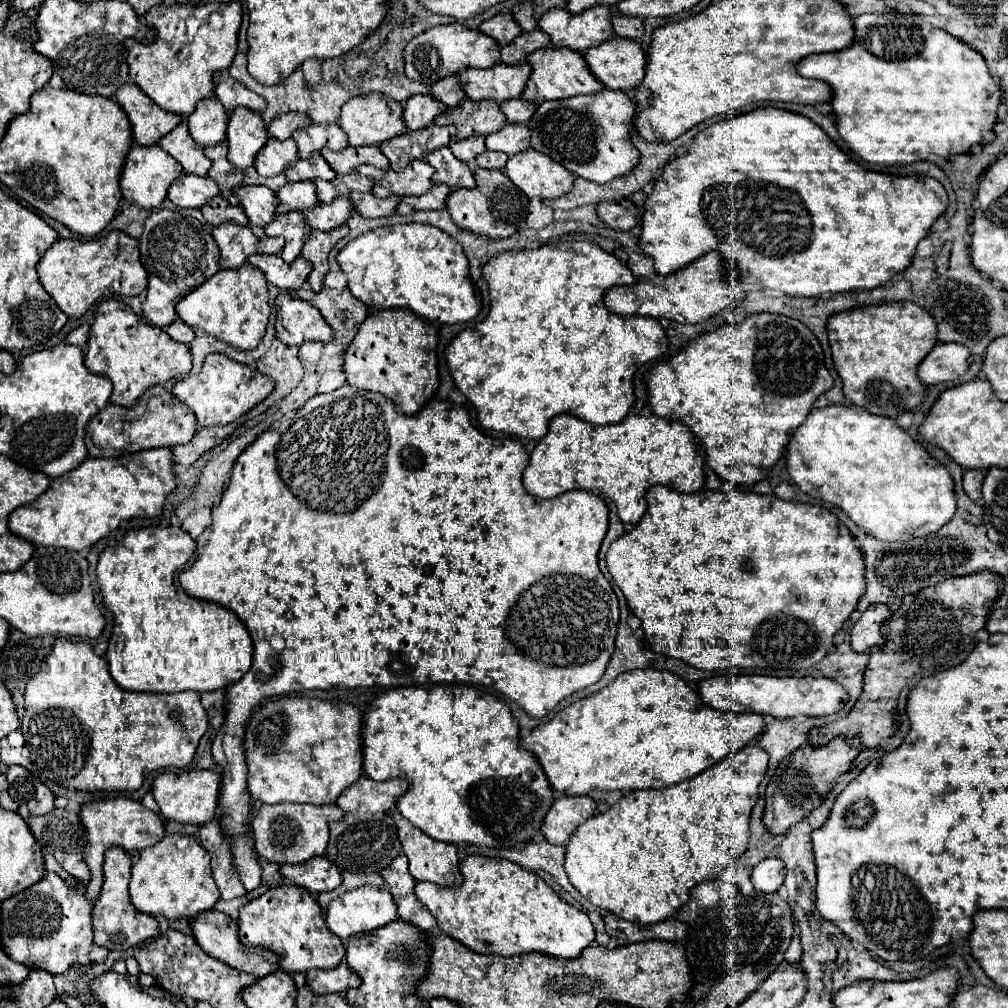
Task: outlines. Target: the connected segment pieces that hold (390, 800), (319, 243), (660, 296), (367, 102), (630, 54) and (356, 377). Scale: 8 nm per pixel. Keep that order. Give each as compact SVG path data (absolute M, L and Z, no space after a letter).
M361 776L353 786L343 790L337 798L337 806L345 812L339 822L331 822L331 838L325 856L339 868L347 872L381 872L387 868L399 854L401 842L397 838L397 828L393 820L385 814L395 806L397 796L407 790L407 782L403 778L391 778L383 782L375 782L367 776Z
M343 224L339 228L333 228L329 232L319 232L319 230L313 230L301 250L301 256L307 258L311 264L313 264L313 270L307 278L307 284L311 286L311 290L319 292L319 288L323 288L323 276L329 272L329 266L327 266L327 256L331 252L331 248L337 244L339 238L347 236L349 234L349 228Z
M709 252L669 276L653 274L647 278L639 278L633 286L613 286L605 292L603 302L611 312L623 316L639 314L651 318L667 318L681 324L697 324L725 308L733 308L735 304L739 304L739 300L743 300L743 296L745 294L739 282L731 284L723 278L719 252Z
M365 94L365 96L355 96L343 104L337 124L349 136L349 146L367 146L367 144L379 146L381 142L405 132L401 114L403 114L403 106L397 100L387 98L385 102L383 94Z
M613 38L585 52L591 72L611 90L629 90L645 78L647 58L639 42Z
M409 308L373 310L359 326L353 342L343 354L343 372L347 384L379 392L393 400L393 404L407 416L417 414L439 386L437 380L437 328L421 320Z

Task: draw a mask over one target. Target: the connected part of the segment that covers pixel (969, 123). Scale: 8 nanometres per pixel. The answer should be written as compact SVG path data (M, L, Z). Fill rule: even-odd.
M885 12L885 14L859 14L853 18L853 30L855 30L855 38L851 42L851 46L839 50L839 52L827 52L827 54L811 54L805 56L799 64L797 64L797 72L803 78L815 78L821 82L827 82L833 90L833 98L831 98L831 108L835 112L837 118L837 132L839 136L847 142L847 146L859 154L863 160L879 164L879 166L899 166L899 164L911 164L911 162L919 162L919 160L927 160L929 154L937 154L941 158L949 158L953 154L963 154L969 152L975 144L983 142L981 132L983 130L991 130L993 124L997 122L997 106L1001 102L1001 90L995 84L995 80L989 74L989 68L983 60L983 56L979 52L975 52L969 44L963 44L961 40L953 38L949 32L931 26L929 22L925 22L923 18L915 16L915 14L899 14L899 12Z

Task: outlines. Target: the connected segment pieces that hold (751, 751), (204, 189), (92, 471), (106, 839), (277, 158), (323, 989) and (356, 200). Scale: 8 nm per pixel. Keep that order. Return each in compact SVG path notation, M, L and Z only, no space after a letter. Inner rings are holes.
M749 744L733 754L729 754L727 758L723 758L721 762L717 762L715 766L711 766L709 770L689 778L689 780L683 780L681 784L675 784L675 786L667 786L667 788L661 788L661 790L633 790L629 794L625 794L615 806L611 806L607 812L603 814L597 814L597 816L591 816L587 822L579 824L577 830L571 834L567 846L565 846L565 872L569 876L569 882L575 886L575 890L585 896L591 904L603 908L603 910L609 910L625 920L631 920L631 922L643 922L643 924L651 924L651 922L659 922L659 920L665 920L669 916L673 916L683 904L687 904L689 900L689 890L703 882L703 880L711 880L717 876L717 872L721 872L727 864L737 864L739 856L747 850L747 840L749 840L749 814L757 802L757 790L759 790L759 784L767 772L767 762L769 762L769 754L759 748L757 744Z
M181 174L171 184L167 198L179 208L201 208L207 200L211 200L217 194L219 194L219 188L211 178Z
M171 448L143 450L139 454L147 454L147 464L139 462L133 454L109 460L87 458L79 468L51 482L51 494L59 494L57 512L51 506L39 508L39 504L19 506L9 516L9 532L35 546L55 546L79 552L91 548L123 520L159 516L165 496L175 488L175 476L171 472L173 454Z
M105 798L105 800L91 800L83 804L79 812L81 824L85 828L85 846L83 846L83 858L91 870L91 884L87 884L87 896L97 900L103 884L103 854L111 846L121 846L127 852L129 850L143 850L151 844L157 844L165 836L165 820L147 810L141 802L131 798Z
M269 138L255 156L255 168L261 176L275 176L281 174L295 160L297 160L297 144L293 138L287 140Z
M343 962L333 970L309 970L305 978L307 978L307 986L317 996L331 992L345 992L347 988L357 988L361 984L361 980Z
M353 192L349 196L351 204L353 204L353 210L359 214L359 216L365 216L365 218L381 218L381 216L389 216L395 212L395 206L399 204L399 198L395 194L387 196L387 198L377 198L373 194L359 194L359 192Z

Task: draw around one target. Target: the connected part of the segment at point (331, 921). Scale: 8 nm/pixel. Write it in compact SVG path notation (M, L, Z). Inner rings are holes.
M361 886L361 888L355 888L351 892L345 892L343 896L335 898L327 912L325 912L325 922L329 926L329 930L339 936L341 940L347 940L349 936L353 934L359 934L359 932L371 932L375 928L381 928L381 926L387 926L391 924L393 920L397 920L397 906L389 894L389 890L385 888L371 888L371 886Z

